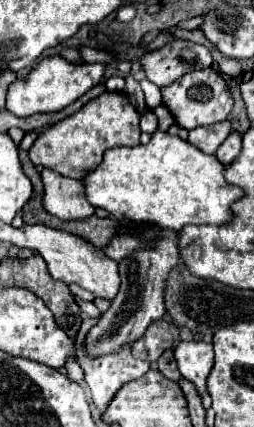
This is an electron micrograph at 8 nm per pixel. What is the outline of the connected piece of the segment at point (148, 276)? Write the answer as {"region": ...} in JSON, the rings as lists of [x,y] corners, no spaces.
{"region":[[[146,228],[140,238],[156,238],[156,248],[154,250],[136,250],[132,256],[124,258],[120,262],[120,294],[112,300],[112,306],[106,314],[102,314],[100,322],[88,332],[86,342],[88,342],[88,352],[92,356],[96,354],[108,354],[118,350],[124,344],[132,344],[136,338],[144,334],[150,322],[160,320],[166,312],[164,308],[164,284],[168,278],[168,272],[176,266],[178,262],[178,238],[176,232],[170,230],[160,230],[160,228]]]}

